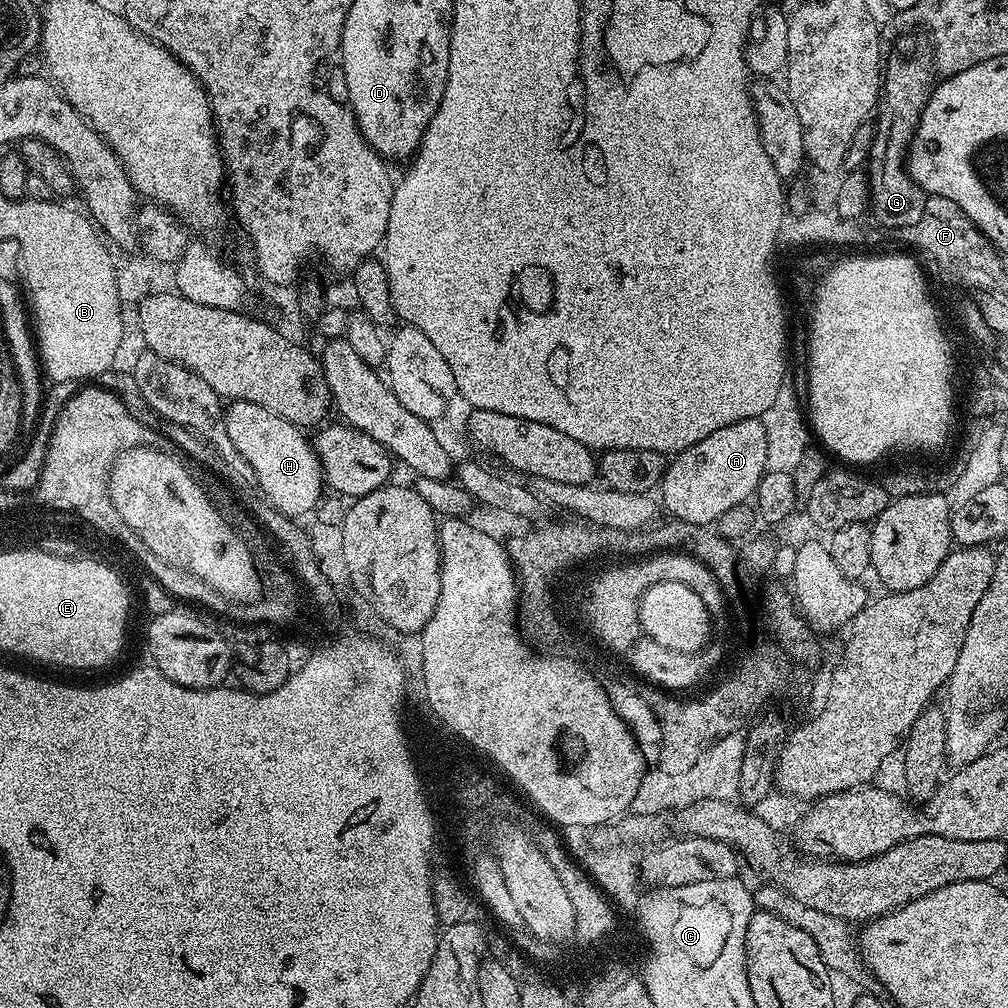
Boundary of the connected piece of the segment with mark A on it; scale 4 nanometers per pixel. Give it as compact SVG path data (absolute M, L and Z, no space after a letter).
M760 418L734 422L730 426L722 426L722 430L714 430L714 434L706 434L702 442L694 442L694 446L671 457L668 469L664 471L664 479L658 485L663 511L665 508L669 517L682 522L715 525L716 519L726 514L730 506L738 506L755 497L758 482L765 474L766 448L766 430Z

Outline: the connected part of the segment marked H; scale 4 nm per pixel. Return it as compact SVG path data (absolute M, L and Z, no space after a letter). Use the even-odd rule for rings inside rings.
M233 400L224 409L226 434L238 449L238 454L250 462L250 470L256 475L254 484L264 491L264 496L286 516L307 517L320 503L326 492L324 471L316 457L315 447L295 424L270 414L266 406L254 402ZM308 512L308 515L306 515Z

